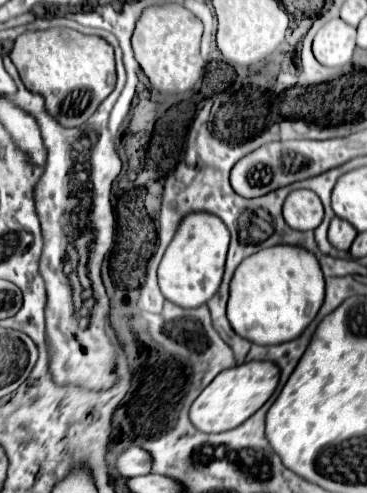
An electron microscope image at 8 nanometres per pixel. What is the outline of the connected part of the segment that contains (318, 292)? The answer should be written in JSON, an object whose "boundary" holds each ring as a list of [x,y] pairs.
{"boundary":[[[279,244],[243,260],[229,290],[227,318],[235,332],[255,344],[281,344],[297,338],[317,316],[325,298],[325,280],[315,254],[301,246]]]}

